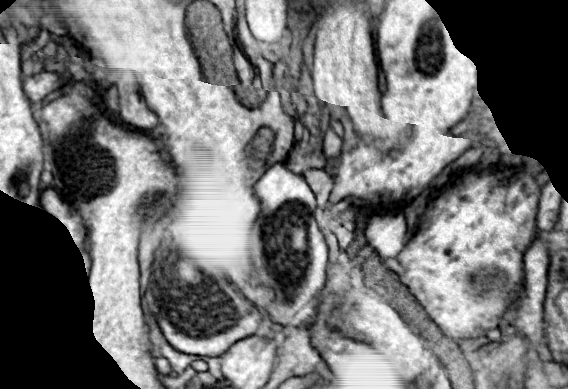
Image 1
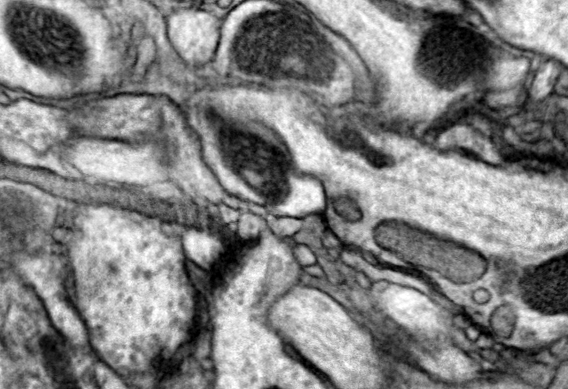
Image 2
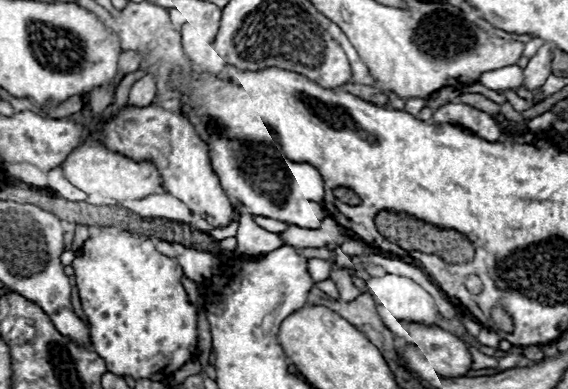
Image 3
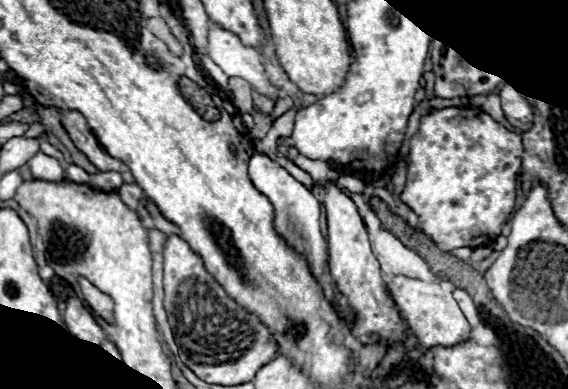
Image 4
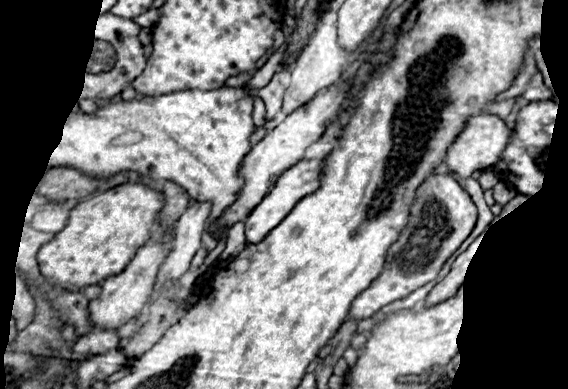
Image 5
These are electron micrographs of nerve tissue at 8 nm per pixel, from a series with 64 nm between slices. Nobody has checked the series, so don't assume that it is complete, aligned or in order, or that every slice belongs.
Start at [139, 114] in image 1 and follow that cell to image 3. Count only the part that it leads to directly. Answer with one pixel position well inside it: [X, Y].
[476, 120]

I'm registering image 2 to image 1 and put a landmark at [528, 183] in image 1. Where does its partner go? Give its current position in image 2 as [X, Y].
[140, 380]

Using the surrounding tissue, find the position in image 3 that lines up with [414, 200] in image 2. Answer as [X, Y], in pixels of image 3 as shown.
[410, 180]

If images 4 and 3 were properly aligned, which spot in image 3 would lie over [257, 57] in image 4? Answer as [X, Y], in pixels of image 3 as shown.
[383, 325]

